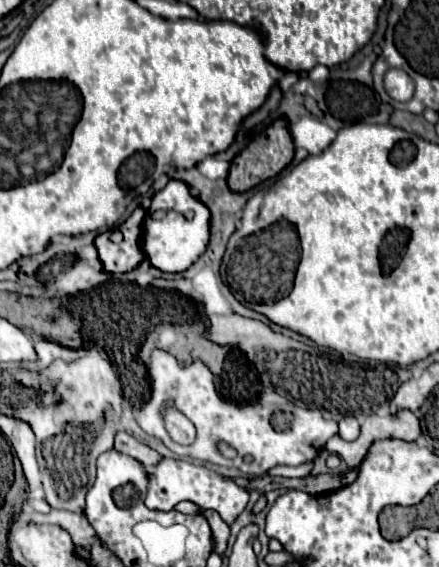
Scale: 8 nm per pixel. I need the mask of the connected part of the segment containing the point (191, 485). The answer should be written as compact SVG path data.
M163 457L149 473L145 505L147 505L147 509L155 509L155 511L171 511L181 501L191 501L201 509L213 509L221 515L221 519L227 525L233 525L233 521L241 515L241 511L249 503L249 489L237 485L233 479L217 475L215 471L211 471L207 467Z

